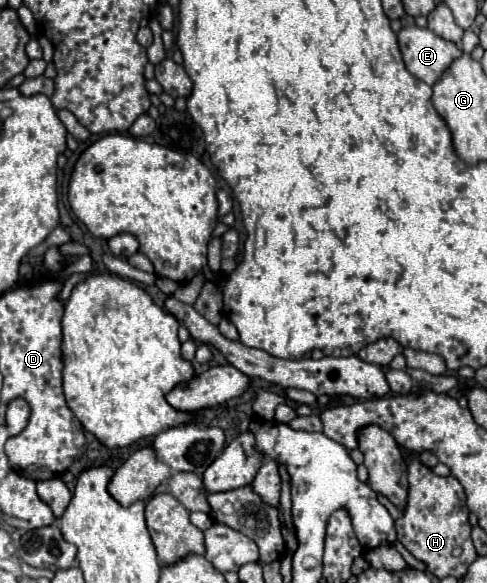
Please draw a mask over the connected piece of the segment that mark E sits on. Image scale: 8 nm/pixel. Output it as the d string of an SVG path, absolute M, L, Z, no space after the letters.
M404 26L398 32L398 44L406 70L428 86L432 86L450 62L462 54L456 44L418 26Z

